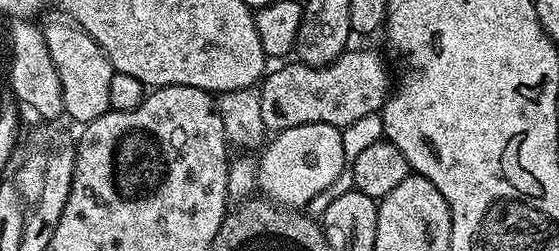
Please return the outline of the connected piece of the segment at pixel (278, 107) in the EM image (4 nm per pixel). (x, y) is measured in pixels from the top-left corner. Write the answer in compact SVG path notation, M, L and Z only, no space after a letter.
M354 48L321 68L293 62L273 72L271 69L258 88L265 129L275 134L294 126L325 124L343 130L356 124L358 118L377 115L389 98L394 80L388 77L388 68L378 53Z

